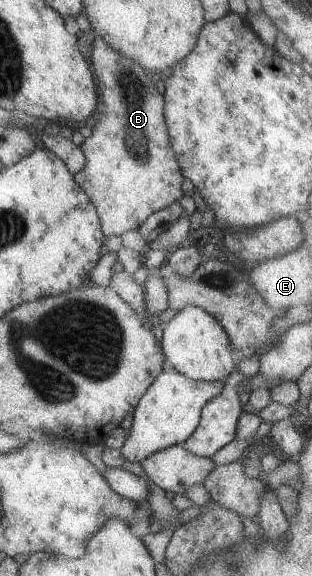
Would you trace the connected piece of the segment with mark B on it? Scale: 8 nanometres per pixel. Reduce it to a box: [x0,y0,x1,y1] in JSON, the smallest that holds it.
[73,36,184,237]

